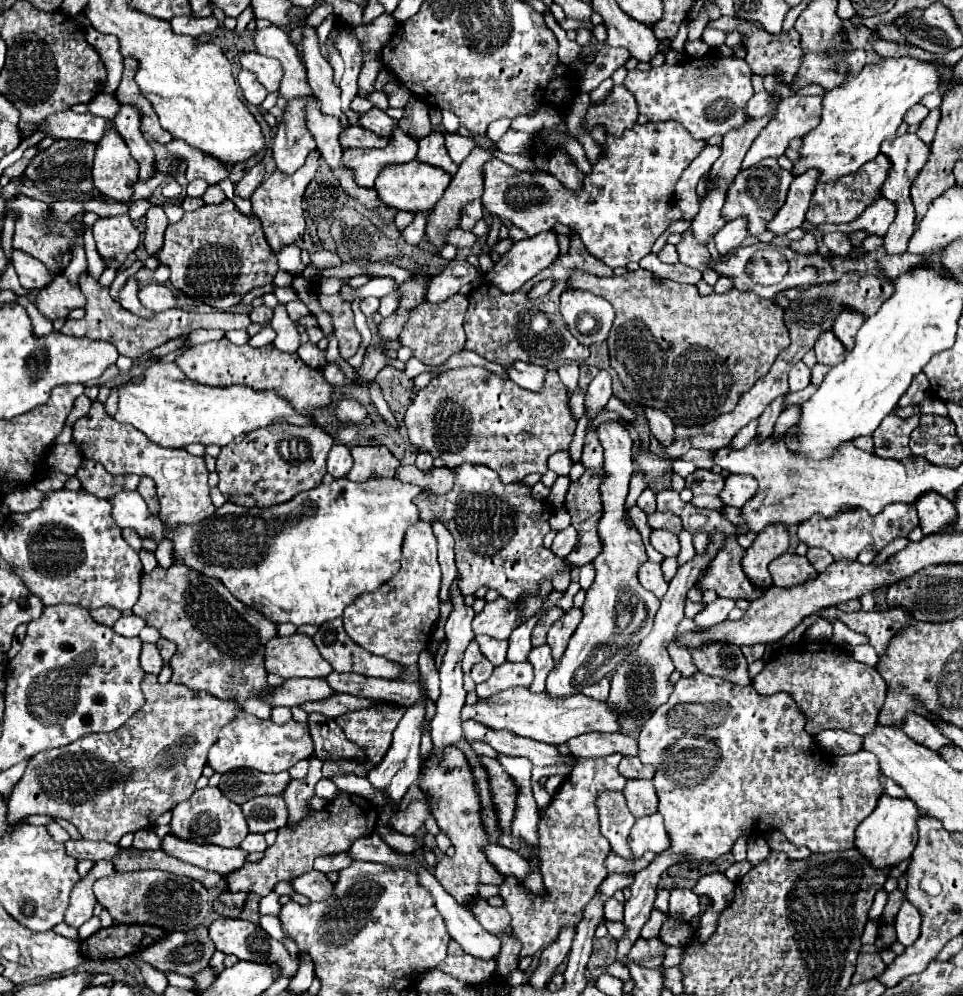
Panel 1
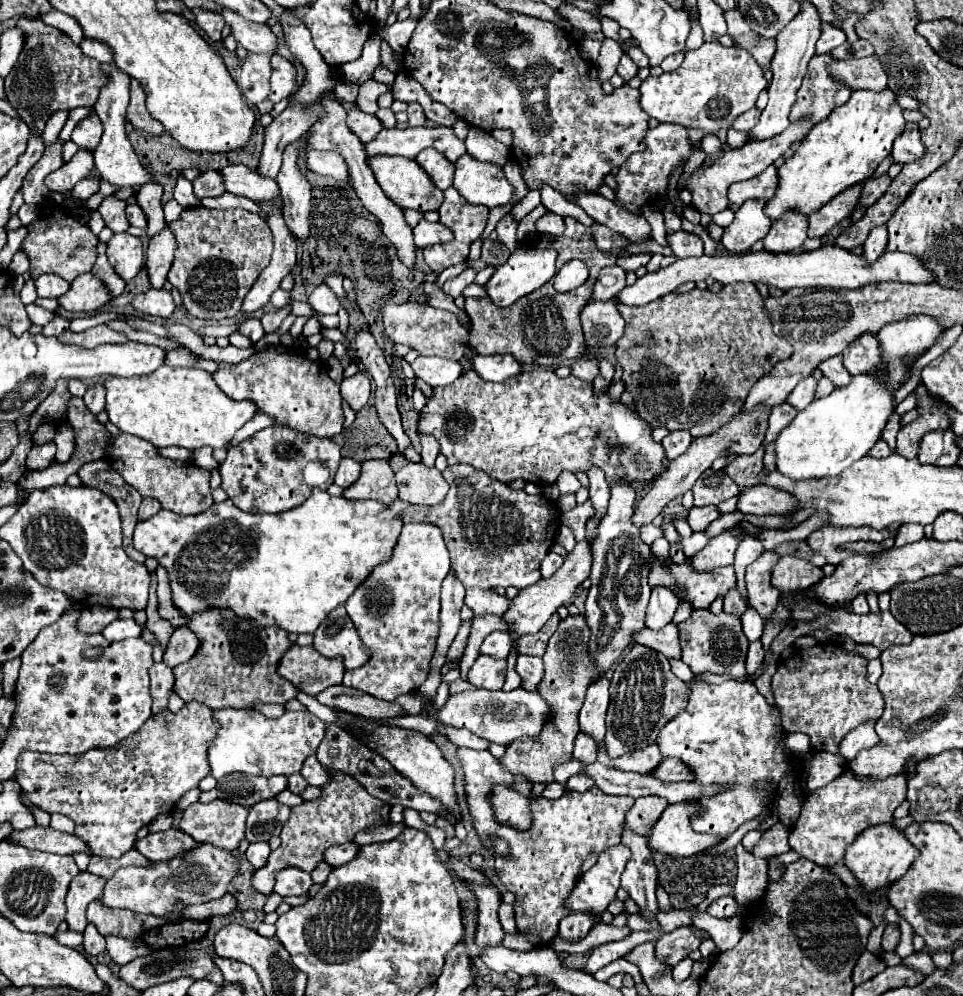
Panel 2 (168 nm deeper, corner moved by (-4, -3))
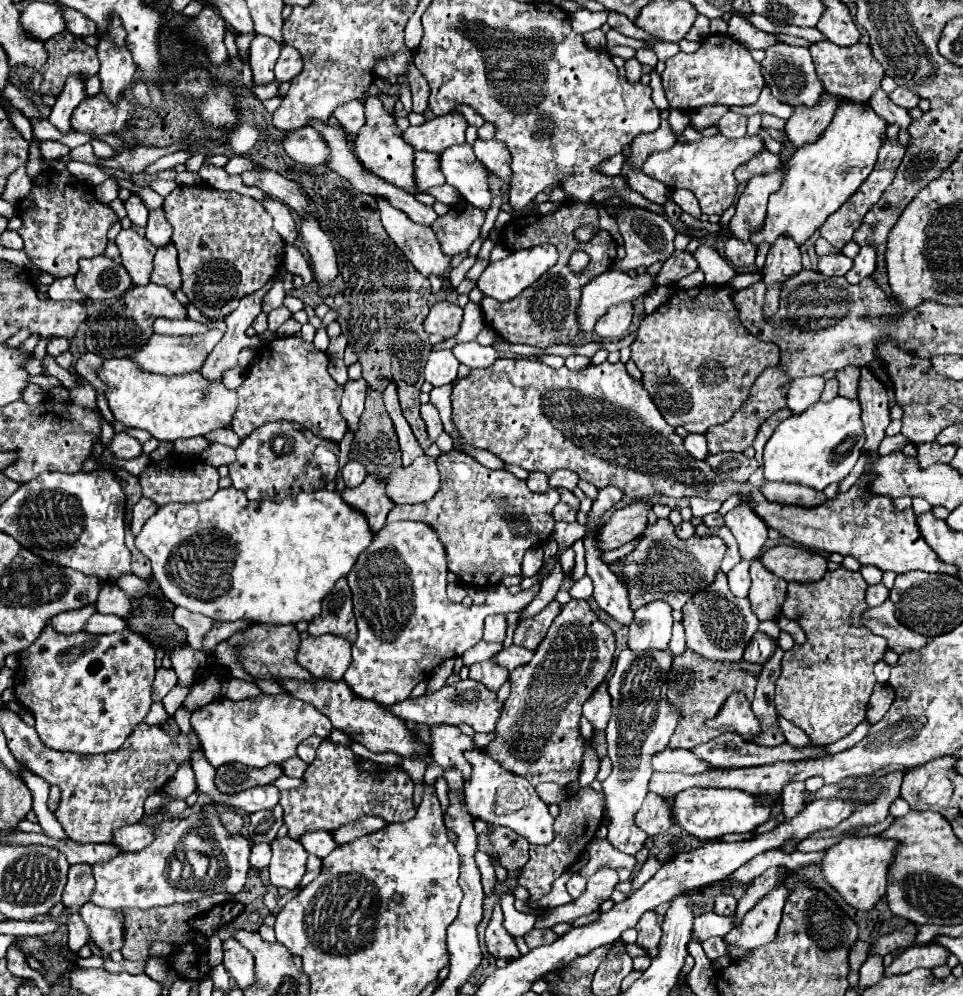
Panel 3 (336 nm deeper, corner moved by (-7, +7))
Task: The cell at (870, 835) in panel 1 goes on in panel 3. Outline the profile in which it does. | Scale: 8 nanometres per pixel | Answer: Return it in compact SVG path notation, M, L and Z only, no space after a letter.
M877 835L843 839L825 853L821 861L821 871L825 875L825 881L839 891L847 905L859 911L871 911L877 905L877 901L885 895L887 869L891 865L895 849L897 849L895 841L885 841Z

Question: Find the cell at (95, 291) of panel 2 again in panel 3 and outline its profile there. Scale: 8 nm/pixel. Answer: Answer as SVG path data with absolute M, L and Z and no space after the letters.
M99 255L95 259L81 259L79 273L75 275L75 285L89 299L105 301L121 297L131 287L131 277L121 263Z

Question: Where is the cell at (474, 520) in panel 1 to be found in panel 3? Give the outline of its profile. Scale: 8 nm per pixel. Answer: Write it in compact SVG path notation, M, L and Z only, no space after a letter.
M457 449L439 455L437 467L441 473L441 487L435 493L435 497L419 505L395 505L387 517L387 523L411 519L411 521L421 521L425 525L433 525L433 529L437 529L437 535L441 537L441 543L445 547L447 569L455 573L469 587L493 587L501 583L501 579L507 575L521 575L521 561L525 551L543 545L551 537L555 525L551 511L561 499L559 491L549 489L545 493L533 493L529 491L523 479L517 479L505 469L499 471L487 469L481 463L477 463L473 457Z

